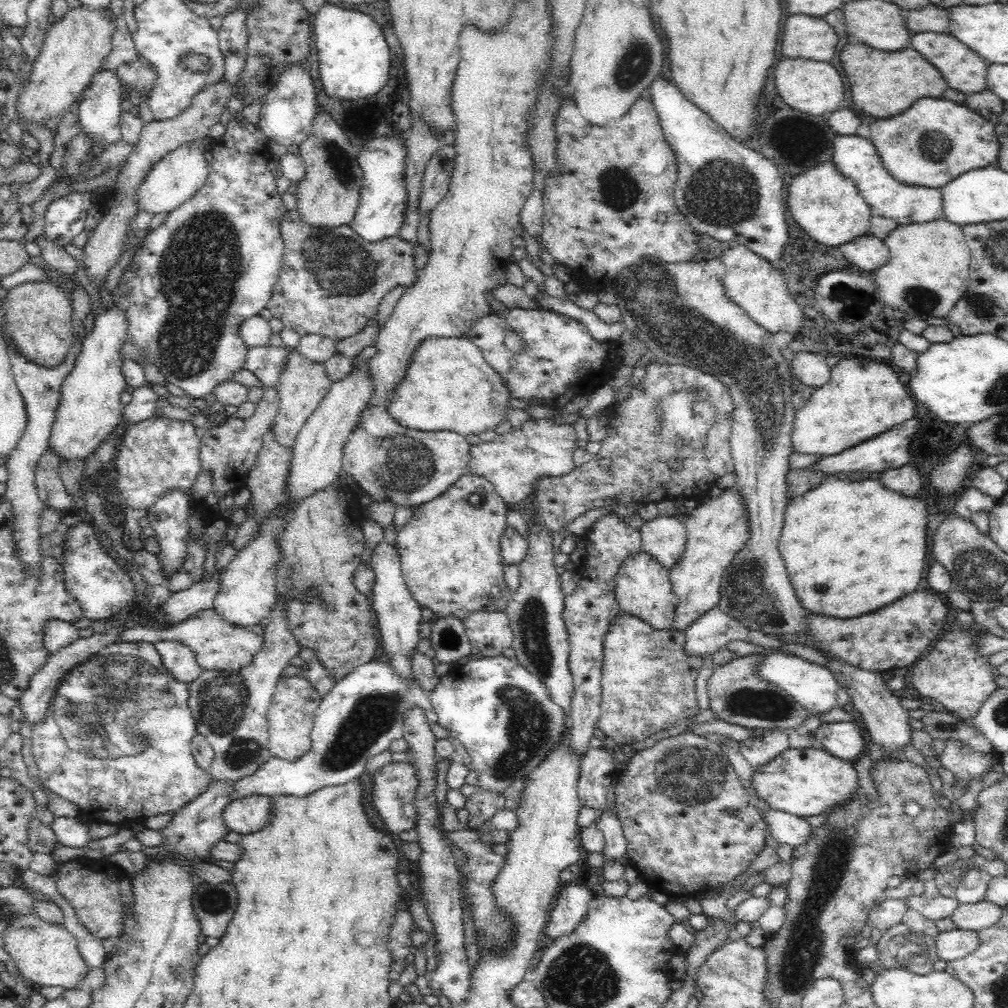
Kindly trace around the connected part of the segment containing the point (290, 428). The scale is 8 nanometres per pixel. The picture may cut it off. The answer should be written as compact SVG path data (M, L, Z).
M291 350L287 357L286 366L283 367L278 381L279 412L271 431L277 442L283 447L292 448L308 418L318 409L320 402L332 387L332 381L326 374L323 363L312 362L298 350Z

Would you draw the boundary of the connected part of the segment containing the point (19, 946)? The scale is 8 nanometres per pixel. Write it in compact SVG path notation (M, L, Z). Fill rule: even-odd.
M34 915L12 916L7 922L8 928L3 932L3 946L32 988L40 986L58 986L68 990L78 988L79 982L88 974L89 966L80 955L73 935L64 926L43 922Z

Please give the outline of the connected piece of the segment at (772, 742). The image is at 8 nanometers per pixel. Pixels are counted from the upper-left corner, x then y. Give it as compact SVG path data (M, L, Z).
M782 728L767 729L762 737L739 742L737 748L752 768L761 767L788 749L788 735Z

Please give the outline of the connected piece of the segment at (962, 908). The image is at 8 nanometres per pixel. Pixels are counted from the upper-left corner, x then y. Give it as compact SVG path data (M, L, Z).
M989 901L975 904L960 903L950 918L958 929L978 932L994 926L1002 918L1003 910L1004 908Z

